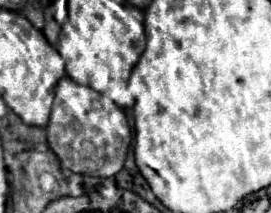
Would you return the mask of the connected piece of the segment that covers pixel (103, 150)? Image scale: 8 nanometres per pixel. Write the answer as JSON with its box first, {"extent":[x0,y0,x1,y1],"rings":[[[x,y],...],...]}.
{"extent":[46,76,132,178],"rings":[[[68,76],[58,82],[46,132],[48,144],[60,158],[62,166],[78,174],[100,178],[110,178],[122,170],[132,142],[132,132],[124,112],[112,100],[104,100],[102,94],[94,92],[90,86],[76,84]]]}

